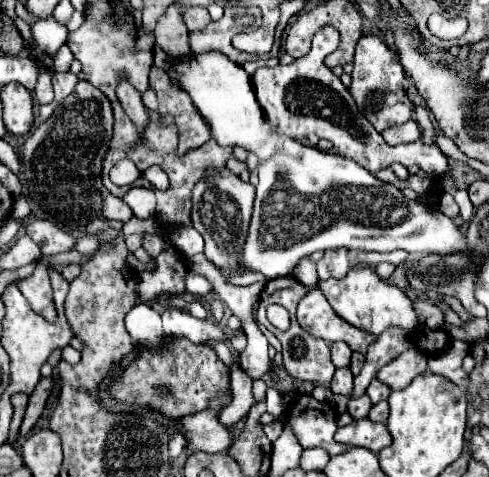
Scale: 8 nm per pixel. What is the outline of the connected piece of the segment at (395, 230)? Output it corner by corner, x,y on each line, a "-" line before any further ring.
155,46
153,64
165,70
169,78
183,92
189,94
193,106
209,126
211,136
217,140
217,144
241,146
247,152
255,154
259,160
257,198
253,208
253,220
249,226
249,236
243,248
243,260
247,270
261,272
267,280
289,276
303,256
329,248
347,248
365,252
405,250
409,254
437,254
437,256
467,254
467,236
459,226
455,226
451,218
447,218
439,210
433,210
427,204
415,200
407,200
399,188
381,182
371,172
367,172
365,168
361,168
359,164
355,164
345,156
327,154
317,148
303,146
293,138
277,134
257,102
251,76
241,66
231,62
225,54
213,50
175,58
169,56
165,50
161,50
159,46

